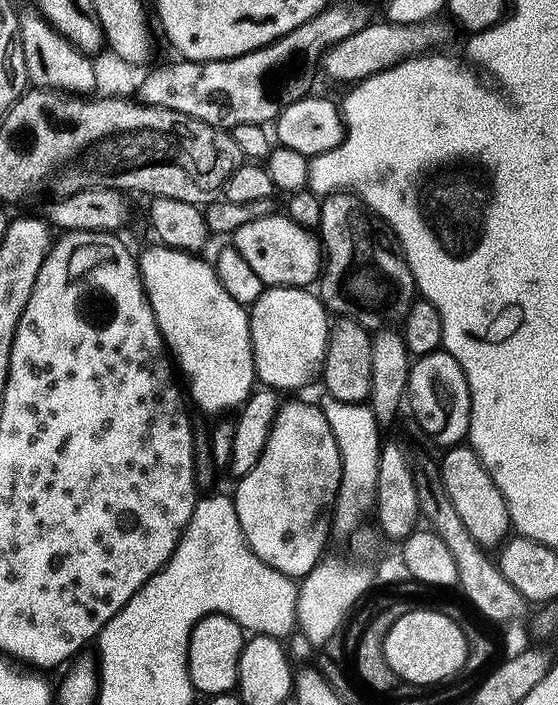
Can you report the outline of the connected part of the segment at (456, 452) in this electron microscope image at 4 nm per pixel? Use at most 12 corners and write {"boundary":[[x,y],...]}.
{"boundary":[[471,446],[438,465],[458,517],[481,546],[503,545],[512,515]]}

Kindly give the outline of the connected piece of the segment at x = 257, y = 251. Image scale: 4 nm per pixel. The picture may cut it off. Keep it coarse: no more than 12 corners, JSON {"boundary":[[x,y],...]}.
{"boundary":[[284,214],[242,226],[234,247],[273,288],[307,289],[321,241]]}

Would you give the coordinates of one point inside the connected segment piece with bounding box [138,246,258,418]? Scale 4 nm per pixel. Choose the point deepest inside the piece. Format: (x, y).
(209, 335)

